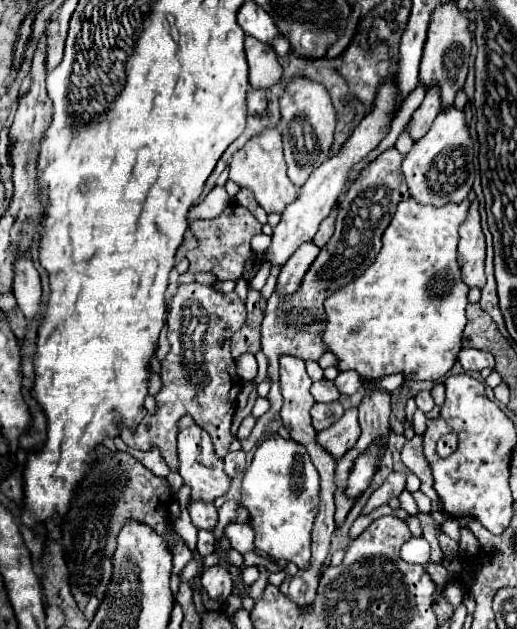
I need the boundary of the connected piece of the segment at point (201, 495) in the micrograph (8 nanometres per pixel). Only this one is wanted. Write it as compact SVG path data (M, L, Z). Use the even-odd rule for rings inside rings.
M183 416L179 420L179 438L177 438L177 456L179 456L179 474L183 482L191 488L193 502L213 502L229 490L231 478L223 472L223 458L219 458L213 450L209 434L199 428L191 418Z

